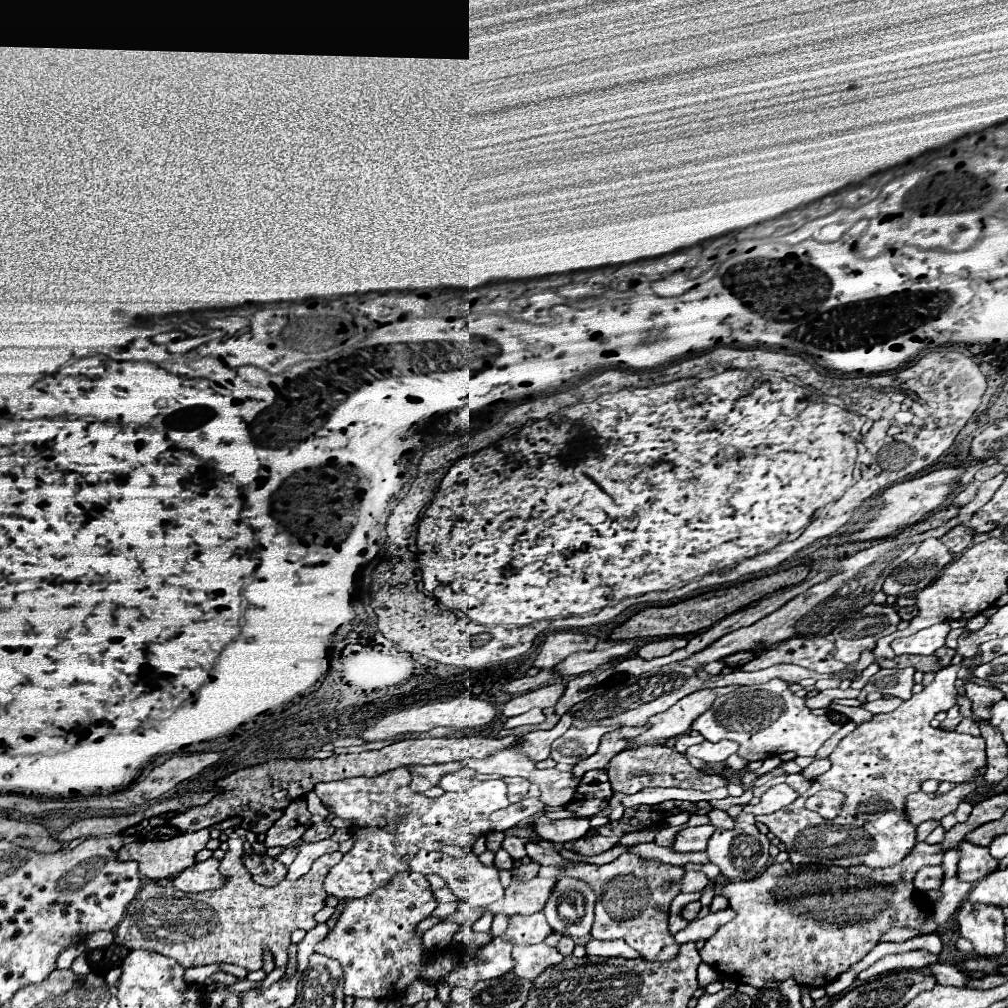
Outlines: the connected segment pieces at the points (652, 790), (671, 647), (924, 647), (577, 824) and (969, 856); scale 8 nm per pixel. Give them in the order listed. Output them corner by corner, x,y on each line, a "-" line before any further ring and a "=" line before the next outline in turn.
645,787
641,791
637,791
635,795
625,795
621,799
623,807
633,807
633,805
657,805
669,799
687,799
687,801
711,801
711,799
723,799
727,797
727,787
709,791
709,793
701,793
701,791
693,791
693,789
661,789
661,787
=
667,637
667,639
659,639
659,641
651,641
647,645
643,645
637,655
643,659
655,659
655,657
663,657
673,653
675,649
681,649
687,645
687,637
=
937,623
933,627
921,629
909,637
895,639
891,643
895,655
933,655
945,645
945,637
951,631
949,623
=
541,815
531,825
541,839
547,839
551,843
567,843
567,841
583,837
589,831
589,819
583,819
583,817
549,819
549,817
=
963,841
959,845
961,851
961,861
959,861
959,879
967,881
967,883
975,883
985,879
989,873
997,871
1001,861
993,859
989,855
987,847
979,847
973,843

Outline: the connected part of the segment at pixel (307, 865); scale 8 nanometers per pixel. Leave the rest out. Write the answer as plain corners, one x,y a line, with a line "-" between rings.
323,839
323,841
317,841
317,843
301,843
301,845
297,845
297,857
287,867
287,877
285,879
295,881
295,879
303,877
311,869
311,865
315,863
315,859
319,859
325,853
337,851
337,847
339,847
339,843
335,843
333,839

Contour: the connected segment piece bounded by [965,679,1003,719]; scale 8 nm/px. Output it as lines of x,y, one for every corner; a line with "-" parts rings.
967,679
965,681
965,693
973,703
973,711
975,715
981,715
981,719
989,719
991,715
991,707
1003,699
1003,691
997,687
985,687
985,685
977,685
975,681

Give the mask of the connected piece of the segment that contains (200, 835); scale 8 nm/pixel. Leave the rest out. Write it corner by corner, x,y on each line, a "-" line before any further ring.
233,817
215,825
215,827
207,827
207,829
193,831
193,833
183,833
179,837
173,837
173,839
167,839
166,841
136,841
128,844
128,849
123,847
119,851
119,859
123,859
123,861
127,861
127,859
135,860
138,863
140,874
147,879
153,879
153,881
163,879
163,877
175,877
183,869
187,869
195,863
195,853
205,849
207,841
209,841
209,835
211,835
211,829
221,829
223,831
223,829
239,827
241,822
241,817

